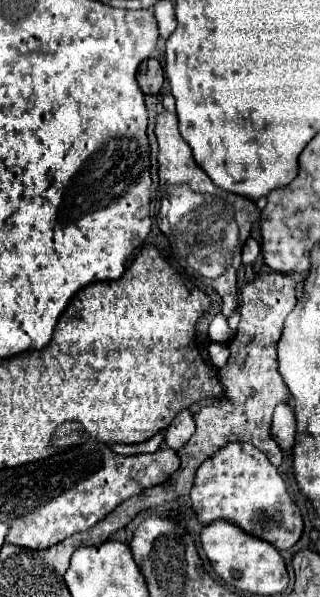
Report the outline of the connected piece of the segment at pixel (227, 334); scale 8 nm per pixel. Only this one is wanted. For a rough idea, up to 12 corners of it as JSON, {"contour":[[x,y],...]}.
{"contour":[[217,314],[209,326],[209,340],[229,342],[233,332]]}

